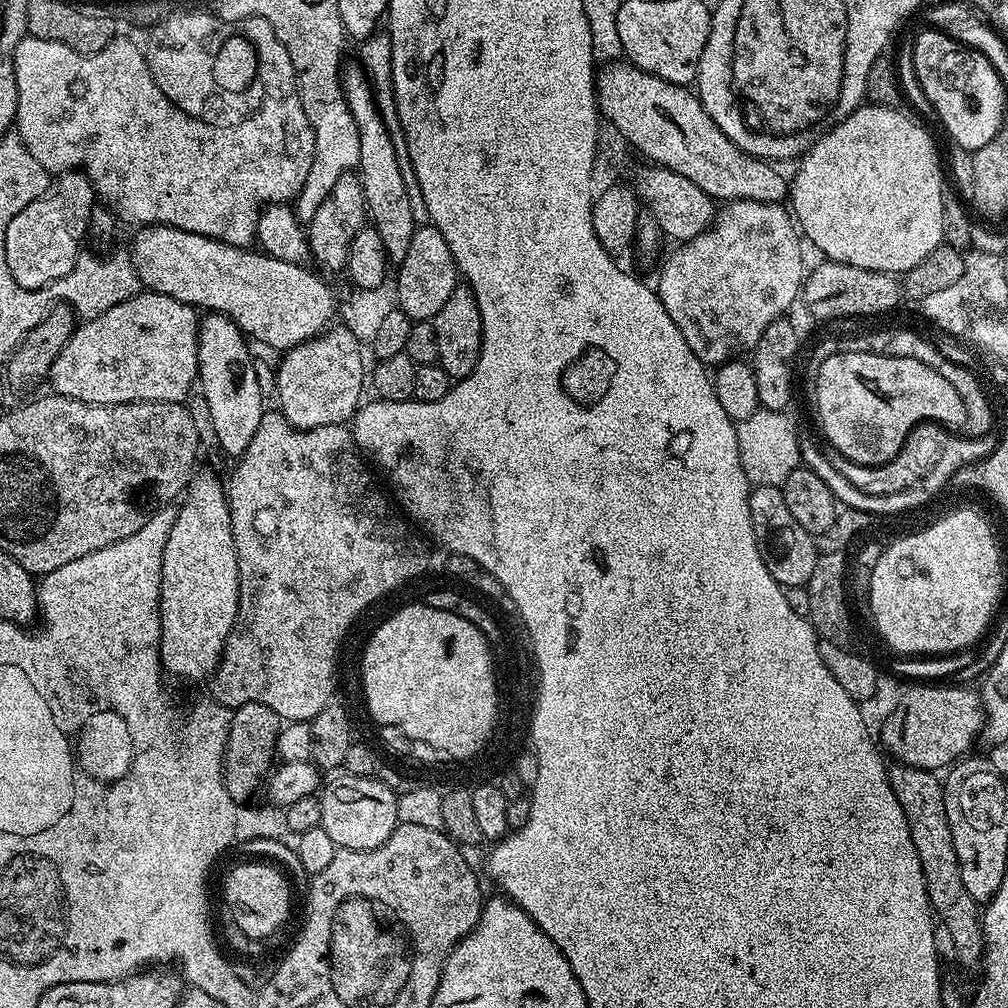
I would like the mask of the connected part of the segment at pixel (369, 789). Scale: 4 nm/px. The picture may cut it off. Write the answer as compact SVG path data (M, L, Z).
M340 774L337 780L323 785L319 793L321 820L319 827L334 838L337 848L374 850L394 834L398 823L397 793L377 778Z

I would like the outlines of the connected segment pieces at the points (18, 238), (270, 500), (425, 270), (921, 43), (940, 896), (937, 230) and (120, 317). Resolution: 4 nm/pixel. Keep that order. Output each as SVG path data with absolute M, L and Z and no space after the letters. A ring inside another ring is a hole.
M79 170L61 172L49 183L47 190L38 199L28 202L24 209L14 214L14 218L10 218L10 226L6 226L6 266L14 282L18 282L18 286L44 290L56 280L66 278L66 274L74 270L74 262L82 254L82 241L86 236L88 215L96 199L96 191L85 172Z
M268 410L265 411L262 422L258 422L258 431L255 432L250 446L235 461L236 469L233 470L232 477L227 477L226 491L240 571L240 605L232 633L228 635L224 652L220 656L220 664L210 677L210 685L212 684L210 696L219 704L225 704L227 708L233 710L241 708L243 704L261 704L270 706L270 710L274 710L274 714L278 714L281 721L310 722L322 709L328 707L333 699L332 687L336 684L336 655L339 654L340 643L343 642L344 635L351 630L352 623L375 600L382 599L387 592L392 592L395 588L402 587L407 580L423 574L424 567L428 564L428 556L424 553L423 546L416 541L415 534L407 528L409 525L392 513L393 505L390 500L388 505L387 498L372 481L363 458L365 459L361 449L356 446L356 439L352 437L351 427L331 424L317 428L296 428L284 417L283 412Z
M431 226L417 227L414 238L410 238L410 250L406 250L406 258L395 272L394 285L397 290L397 302L400 309L413 322L435 320L446 298L450 298L450 294L454 294L458 286L454 254L450 254L450 246L446 246L446 238L442 238L440 231Z
M925 30L920 37L915 37L913 46L914 70L917 71L918 82L926 97L933 103L936 111L935 119L940 120L942 127L948 131L948 136L960 148L965 148L968 154L978 151L998 130L1005 127L1004 120L1004 88L1005 81L1000 80L995 72L994 66L983 56L972 48L952 39L946 33L937 30Z
M893 763L888 768L888 781L906 814L910 826L910 838L914 838L914 850L918 850L918 862L922 862L922 874L928 883L928 901L932 904L935 919L948 931L948 940L956 947L956 960L964 968L972 968L984 958L984 925L982 908L966 890L962 882L962 870L958 854L954 854L954 838L950 834L950 818L946 818L943 802L944 785L935 771L915 768L909 764Z
M865 103L847 116L843 122L836 124L829 132L824 133L799 161L800 169L790 176L790 211L802 233L821 252L821 257L836 260L838 263L848 263L875 272L903 274L910 271L926 254L936 249L944 239L944 219L942 218L942 198L946 191L944 176L940 173L940 156L936 153L936 144L932 136L920 124L915 124L900 108L887 108L877 104Z
M141 290L77 327L52 363L48 375L51 391L87 404L187 401L200 375L200 321L192 305Z

